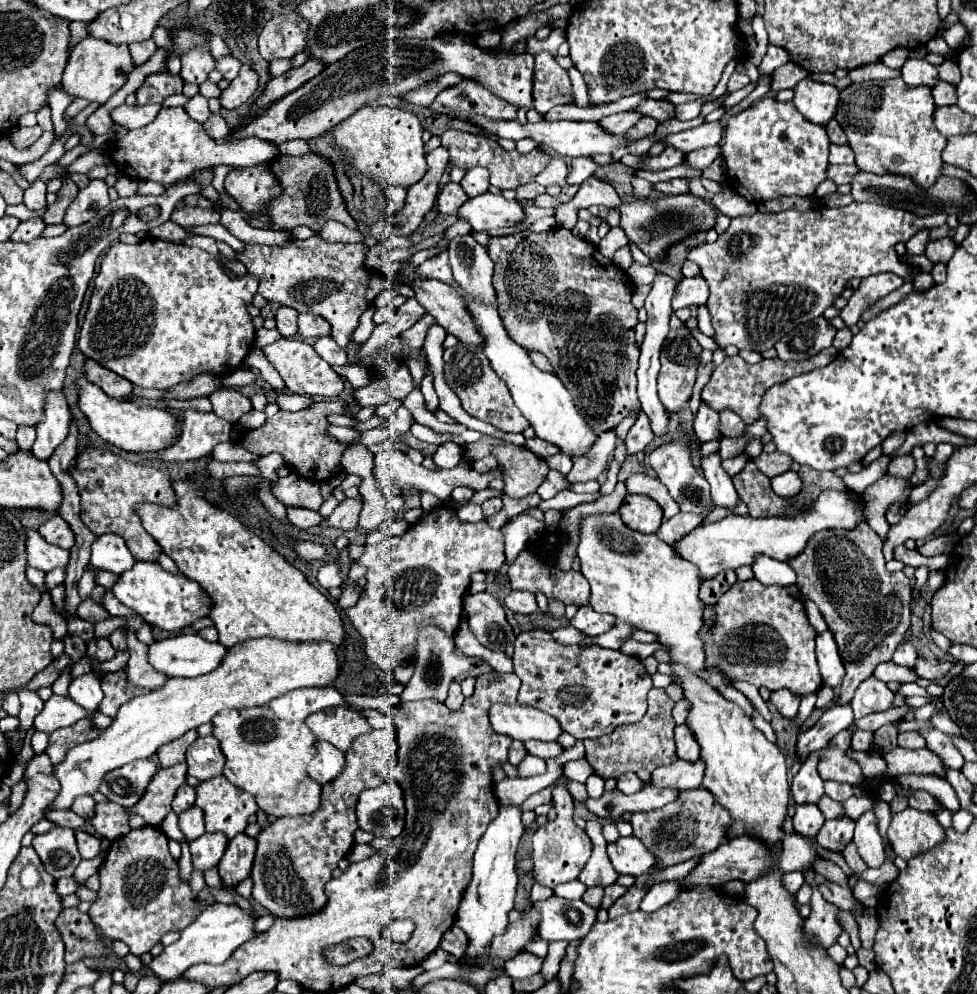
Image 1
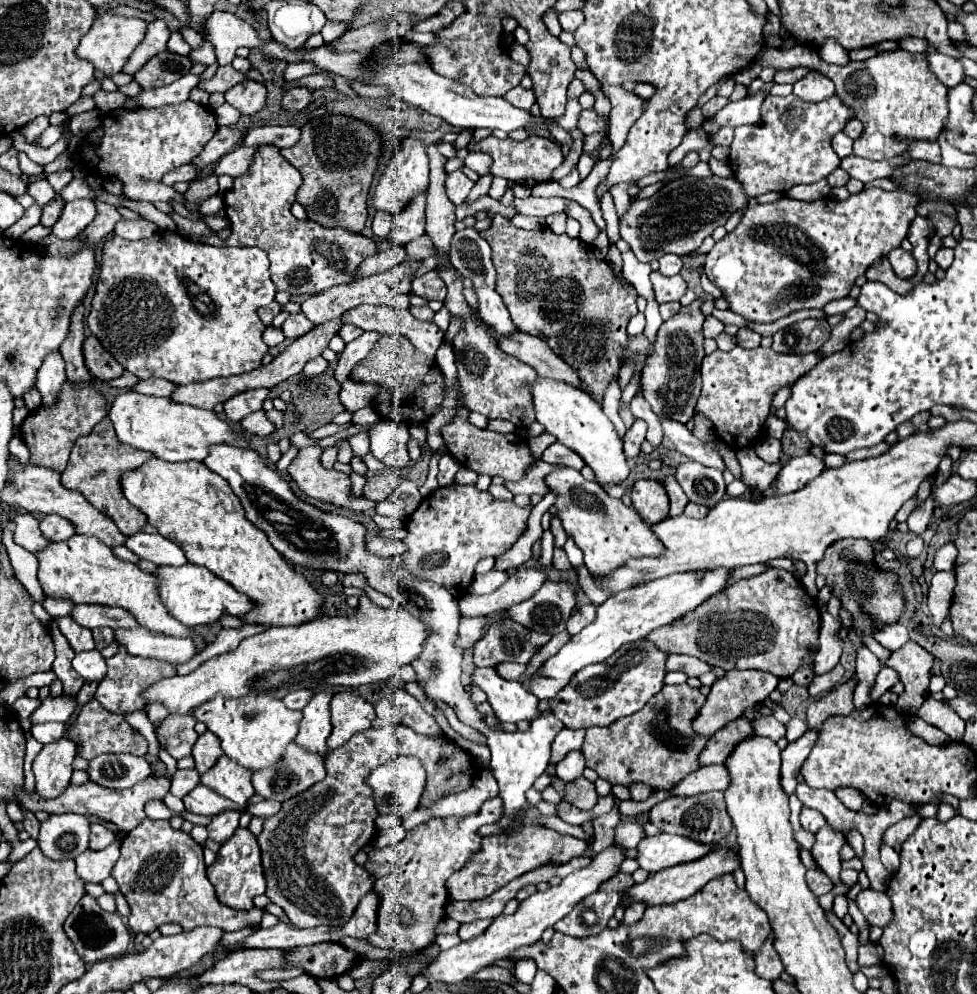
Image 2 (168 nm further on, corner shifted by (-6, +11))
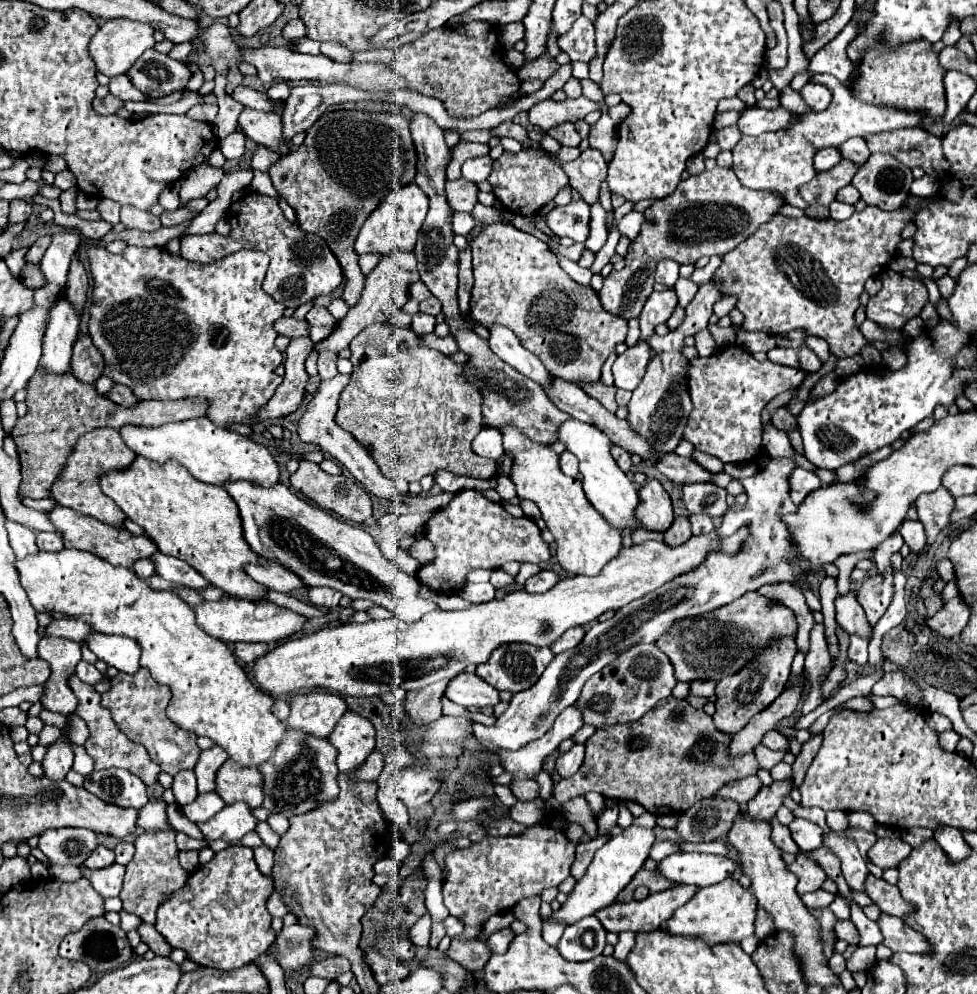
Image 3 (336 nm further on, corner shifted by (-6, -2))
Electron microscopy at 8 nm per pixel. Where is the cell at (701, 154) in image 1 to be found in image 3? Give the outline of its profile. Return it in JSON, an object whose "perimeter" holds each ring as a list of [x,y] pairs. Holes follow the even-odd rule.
{"perimeter":[[[733,123],[733,125],[729,125],[729,127],[721,129],[721,131],[717,131],[717,145],[721,149],[733,149],[739,139],[741,139],[741,131],[739,131],[737,123]]]}

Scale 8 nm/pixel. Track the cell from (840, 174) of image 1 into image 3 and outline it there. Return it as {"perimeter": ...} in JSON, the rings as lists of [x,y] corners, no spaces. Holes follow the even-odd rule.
{"perimeter":[[[873,153],[859,173],[855,173],[851,185],[861,193],[867,205],[875,205],[883,211],[895,211],[909,195],[913,175],[909,167],[903,167],[891,155]]]}

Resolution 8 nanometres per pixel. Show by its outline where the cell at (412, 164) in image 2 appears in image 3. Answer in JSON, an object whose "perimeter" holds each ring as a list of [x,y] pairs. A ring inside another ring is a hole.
{"perimeter":[[[415,183],[401,187],[399,191],[393,191],[391,195],[387,195],[387,199],[363,223],[359,237],[355,241],[357,255],[377,253],[377,255],[385,257],[395,251],[413,251],[417,233],[419,233],[419,229],[425,221],[425,215],[427,215],[427,207],[429,207],[429,199]]]}

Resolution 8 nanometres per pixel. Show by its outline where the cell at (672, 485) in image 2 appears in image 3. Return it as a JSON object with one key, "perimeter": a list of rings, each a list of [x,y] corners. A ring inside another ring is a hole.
{"perimeter":[[[675,517],[673,525],[665,531],[665,543],[669,547],[679,547],[683,545],[687,539],[691,537],[691,525],[689,525],[689,519],[687,517]]]}

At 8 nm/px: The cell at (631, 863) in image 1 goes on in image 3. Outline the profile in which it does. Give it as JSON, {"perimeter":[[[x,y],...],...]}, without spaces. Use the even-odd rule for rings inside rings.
{"perimeter":[[[675,853],[665,857],[657,871],[677,883],[691,883],[697,887],[715,885],[735,871],[735,861],[729,857],[719,855],[705,855],[705,853]]]}

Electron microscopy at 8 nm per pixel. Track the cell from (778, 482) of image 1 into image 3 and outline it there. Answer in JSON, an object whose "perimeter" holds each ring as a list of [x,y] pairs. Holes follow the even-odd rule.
{"perimeter":[[[795,469],[791,479],[789,479],[789,485],[791,485],[791,499],[795,505],[801,505],[803,499],[811,493],[811,491],[817,491],[821,487],[821,481],[815,473],[811,471],[805,471],[805,469]]]}

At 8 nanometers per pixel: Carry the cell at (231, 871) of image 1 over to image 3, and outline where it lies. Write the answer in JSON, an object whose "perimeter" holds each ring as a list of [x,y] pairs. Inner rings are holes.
{"perimeter":[[[233,845],[225,851],[215,853],[215,857],[199,865],[187,879],[185,887],[179,891],[173,891],[157,909],[157,921],[155,929],[165,937],[165,941],[173,949],[183,949],[187,953],[187,959],[201,967],[215,967],[221,971],[239,969],[243,965],[249,965],[257,961],[261,953],[269,949],[269,945],[275,939],[275,931],[271,929],[271,913],[267,911],[267,899],[273,893],[273,879],[263,875],[253,859],[253,849],[243,845]]]}

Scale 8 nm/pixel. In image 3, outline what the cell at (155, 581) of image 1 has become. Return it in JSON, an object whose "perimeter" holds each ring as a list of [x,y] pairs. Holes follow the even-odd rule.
{"perimeter":[[[225,599],[225,601],[217,601],[217,603],[209,603],[205,601],[199,607],[193,607],[195,615],[197,615],[197,623],[201,629],[205,629],[207,635],[217,637],[225,643],[279,643],[283,639],[287,639],[293,633],[303,631],[307,617],[279,607],[275,603],[269,601],[243,601],[243,599]]]}

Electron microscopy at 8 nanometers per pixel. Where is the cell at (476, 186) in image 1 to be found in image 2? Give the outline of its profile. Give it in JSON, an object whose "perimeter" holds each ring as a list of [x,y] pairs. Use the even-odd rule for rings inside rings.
{"perimeter":[[[469,152],[469,156],[465,158],[465,166],[471,168],[473,172],[477,172],[479,176],[489,174],[491,172],[491,156],[483,154],[483,152]]]}

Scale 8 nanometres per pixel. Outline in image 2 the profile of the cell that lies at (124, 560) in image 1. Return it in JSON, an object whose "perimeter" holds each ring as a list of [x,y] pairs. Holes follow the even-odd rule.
{"perimeter":[[[139,532],[139,534],[127,536],[127,542],[123,546],[127,546],[131,552],[135,552],[141,560],[149,560],[157,566],[161,566],[161,564],[181,566],[183,562],[187,562],[183,550],[175,542],[163,538],[161,534]]]}

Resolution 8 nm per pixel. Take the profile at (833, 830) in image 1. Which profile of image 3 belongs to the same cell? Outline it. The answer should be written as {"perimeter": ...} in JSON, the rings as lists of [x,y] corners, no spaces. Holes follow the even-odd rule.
{"perimeter":[[[801,855],[787,867],[789,867],[789,871],[793,875],[797,875],[797,887],[795,887],[797,895],[803,895],[803,893],[809,893],[809,891],[817,891],[817,887],[821,887],[821,883],[827,879],[823,869],[815,861],[805,859]]]}

